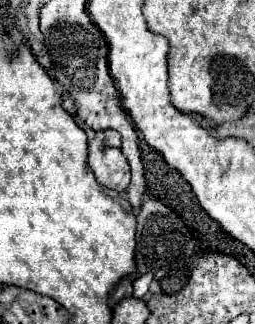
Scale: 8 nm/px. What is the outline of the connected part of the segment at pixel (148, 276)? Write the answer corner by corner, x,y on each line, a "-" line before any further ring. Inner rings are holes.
152,272
139,275
139,277
134,281
135,296
144,297
144,295
146,295
146,291
148,291
148,287
150,287
150,283
152,283
153,280
154,275

